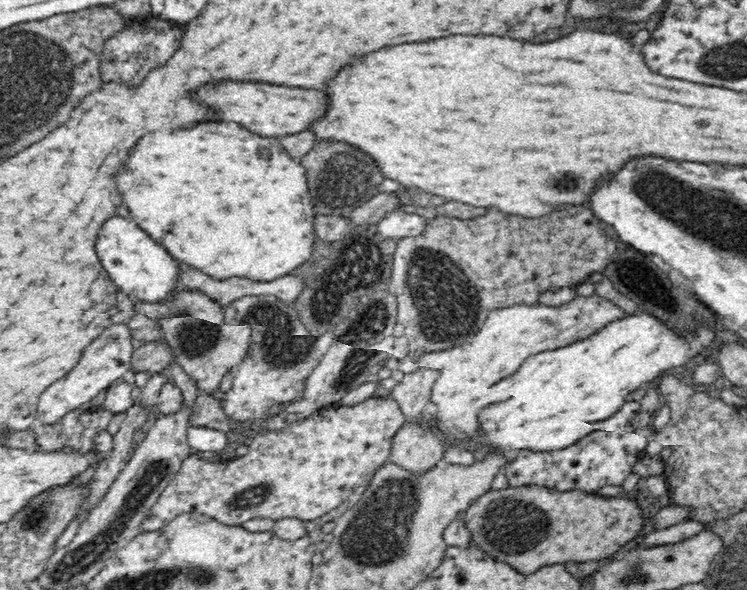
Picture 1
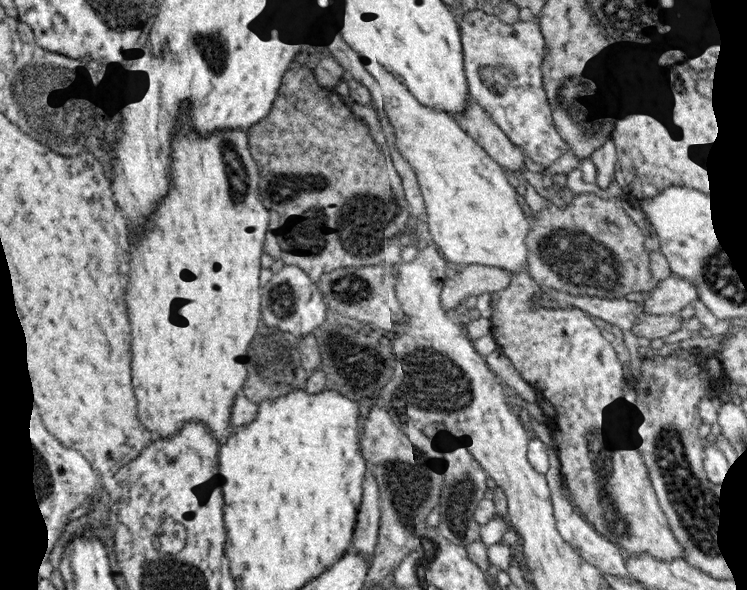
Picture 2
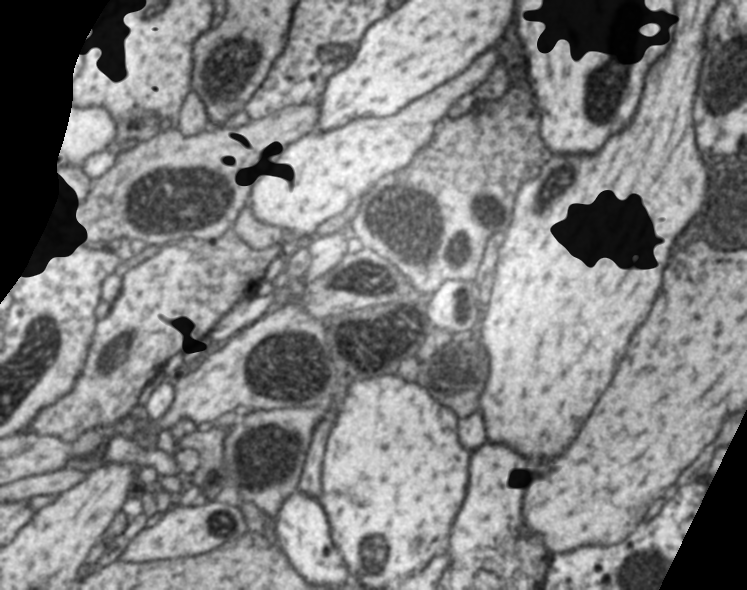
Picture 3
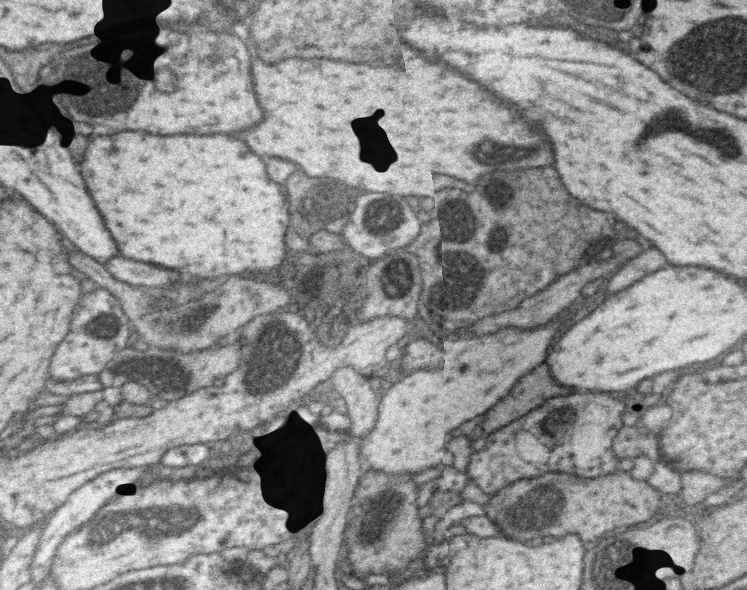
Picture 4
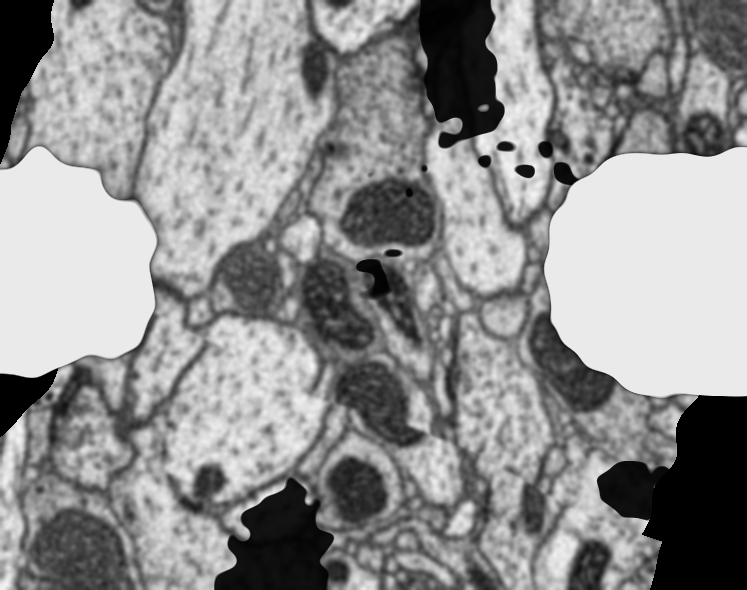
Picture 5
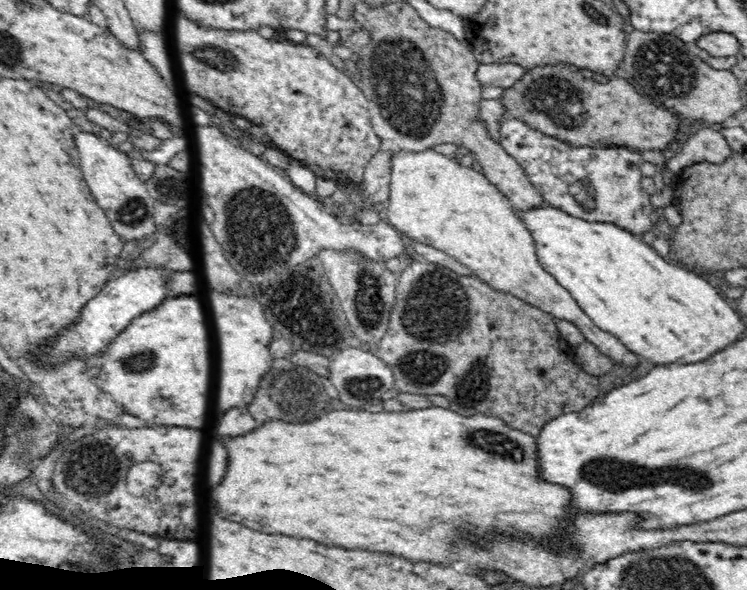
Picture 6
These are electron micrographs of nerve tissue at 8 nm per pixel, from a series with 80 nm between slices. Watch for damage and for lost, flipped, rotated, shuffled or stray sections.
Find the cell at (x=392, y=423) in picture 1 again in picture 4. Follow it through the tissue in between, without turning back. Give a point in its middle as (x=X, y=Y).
(x=162, y=524)

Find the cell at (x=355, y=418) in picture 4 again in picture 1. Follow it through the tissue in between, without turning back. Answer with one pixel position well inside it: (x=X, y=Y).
(x=414, y=449)

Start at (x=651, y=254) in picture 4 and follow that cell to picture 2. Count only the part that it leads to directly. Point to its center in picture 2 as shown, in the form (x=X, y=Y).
(x=472, y=212)

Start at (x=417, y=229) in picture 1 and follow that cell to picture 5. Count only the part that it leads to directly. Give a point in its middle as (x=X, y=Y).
(x=303, y=238)

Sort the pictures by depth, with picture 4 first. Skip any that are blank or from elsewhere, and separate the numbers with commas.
4, 2, 6, 3, 5, 1

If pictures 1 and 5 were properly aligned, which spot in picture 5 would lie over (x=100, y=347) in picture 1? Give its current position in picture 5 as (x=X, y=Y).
(x=344, y=587)

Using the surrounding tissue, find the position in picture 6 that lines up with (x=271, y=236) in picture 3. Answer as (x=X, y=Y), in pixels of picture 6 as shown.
(x=386, y=182)

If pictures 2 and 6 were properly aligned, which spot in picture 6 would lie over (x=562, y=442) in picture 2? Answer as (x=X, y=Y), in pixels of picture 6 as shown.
(x=209, y=92)

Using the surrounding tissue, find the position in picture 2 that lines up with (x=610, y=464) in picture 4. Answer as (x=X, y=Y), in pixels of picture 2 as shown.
(x=529, y=29)

